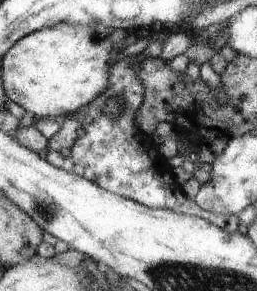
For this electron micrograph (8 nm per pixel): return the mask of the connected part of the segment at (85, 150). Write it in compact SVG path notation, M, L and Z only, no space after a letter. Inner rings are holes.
M148 56L124 57L122 61L113 63L109 70L109 83L106 90L102 91L97 99L73 113L73 117L82 122L82 128L86 133L76 139L76 143L71 148L72 153L65 157L48 147L49 151L45 159L56 168L84 177L108 192L132 199L148 208L161 208L201 218L220 227L223 231L238 232L241 224L238 215L216 214L202 210L192 199L186 197L183 187L176 182L172 165L159 153L159 145L153 141L151 136L144 134L137 127L136 113L143 103L145 93L133 69L139 62L139 58L144 60ZM119 95L124 97L124 111L118 119L110 119L102 112L102 106L108 98Z

